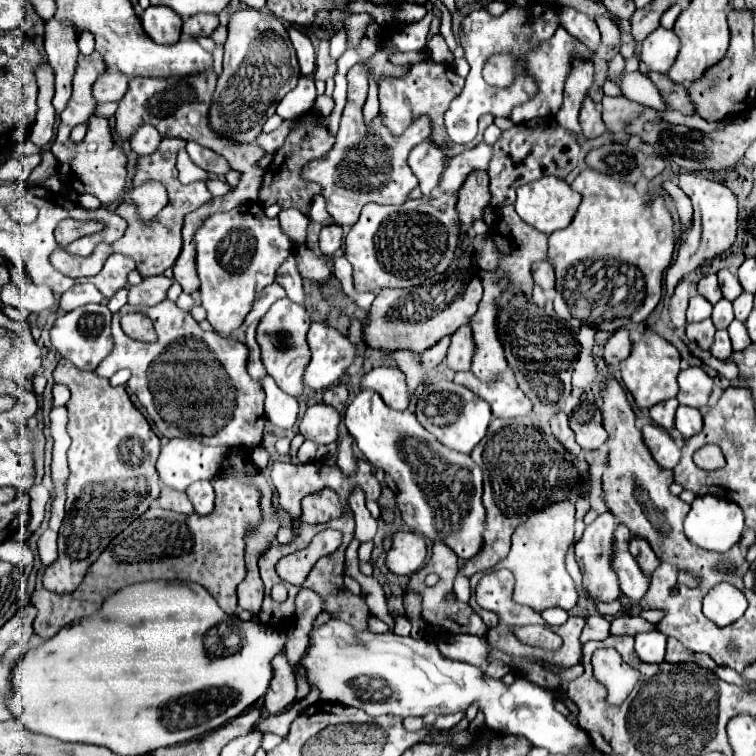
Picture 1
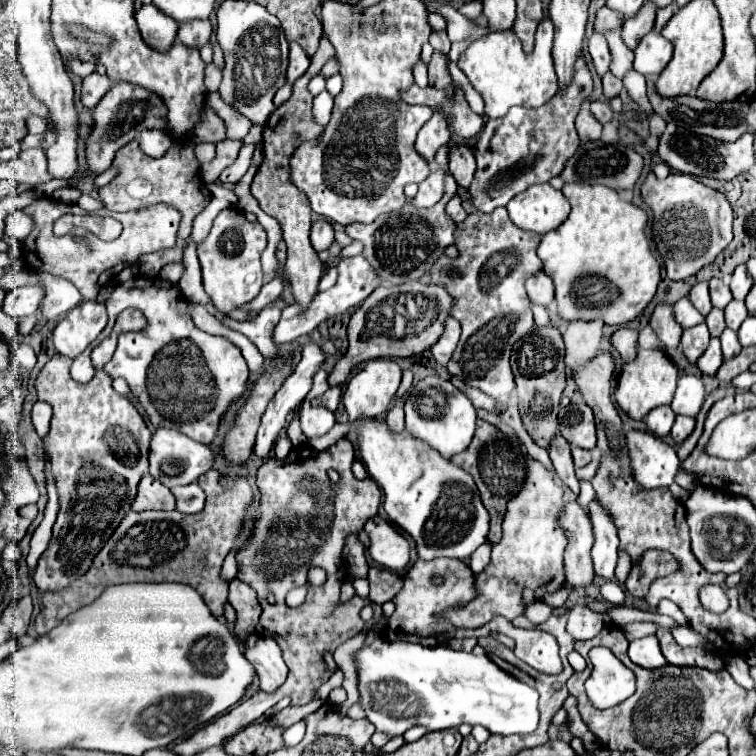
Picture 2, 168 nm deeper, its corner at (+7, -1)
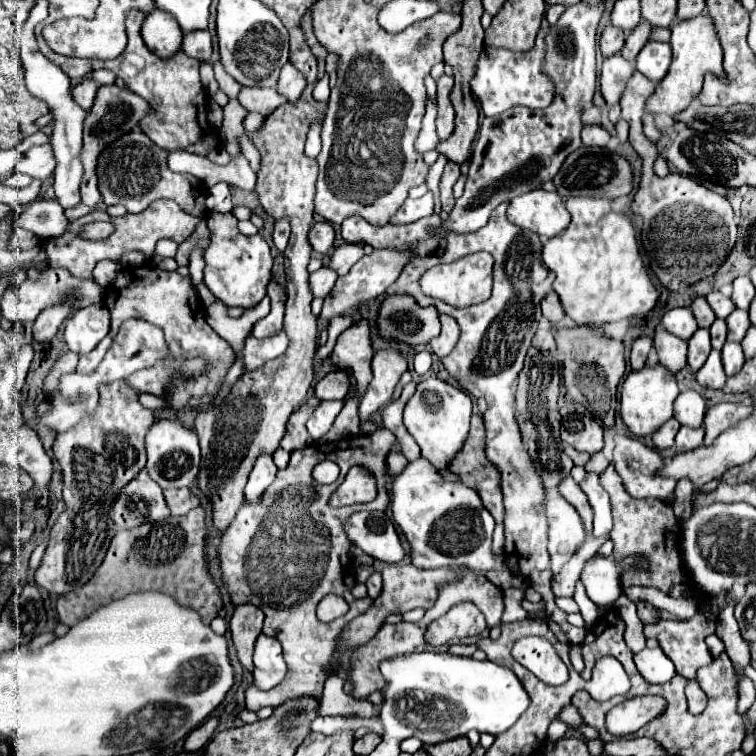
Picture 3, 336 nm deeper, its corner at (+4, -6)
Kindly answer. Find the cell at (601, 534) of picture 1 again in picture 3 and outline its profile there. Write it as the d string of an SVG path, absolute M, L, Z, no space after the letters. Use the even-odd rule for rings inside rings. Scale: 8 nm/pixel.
M548 496L546 500L546 518L548 518L548 552L552 560L552 572L560 572L562 564L570 560L576 548L584 542L586 530L578 512L568 506L562 496Z

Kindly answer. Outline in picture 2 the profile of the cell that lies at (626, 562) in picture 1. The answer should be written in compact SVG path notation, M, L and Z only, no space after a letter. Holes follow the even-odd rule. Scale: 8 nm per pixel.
M597 501L589 505L589 515L593 521L593 533L595 533L595 545L591 551L595 573L605 581L615 581L617 549L619 549L617 529Z

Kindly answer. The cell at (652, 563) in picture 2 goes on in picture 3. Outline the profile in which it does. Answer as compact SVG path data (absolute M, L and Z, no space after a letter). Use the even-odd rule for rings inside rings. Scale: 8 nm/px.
M638 602L638 616L640 616L642 624L656 622L658 620L658 610L648 602Z

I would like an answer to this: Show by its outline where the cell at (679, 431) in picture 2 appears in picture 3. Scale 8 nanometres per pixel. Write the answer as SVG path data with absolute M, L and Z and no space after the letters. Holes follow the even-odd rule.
M682 426L680 432L676 434L676 452L686 452L692 448L698 448L698 446L702 446L702 440L704 440L702 428Z

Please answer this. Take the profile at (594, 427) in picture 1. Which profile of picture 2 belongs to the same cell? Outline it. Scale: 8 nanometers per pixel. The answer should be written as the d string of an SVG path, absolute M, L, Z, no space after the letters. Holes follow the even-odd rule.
M571 401L559 411L559 427L561 435L569 441L573 447L581 449L593 449L595 447L595 421L589 405L583 401Z

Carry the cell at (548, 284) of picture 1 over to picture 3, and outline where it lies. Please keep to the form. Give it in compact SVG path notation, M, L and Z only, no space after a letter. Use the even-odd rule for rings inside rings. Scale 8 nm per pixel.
M548 292L548 296L542 300L542 314L552 324L558 324L564 318L564 310L562 310L562 304L560 304L560 298L556 292Z

